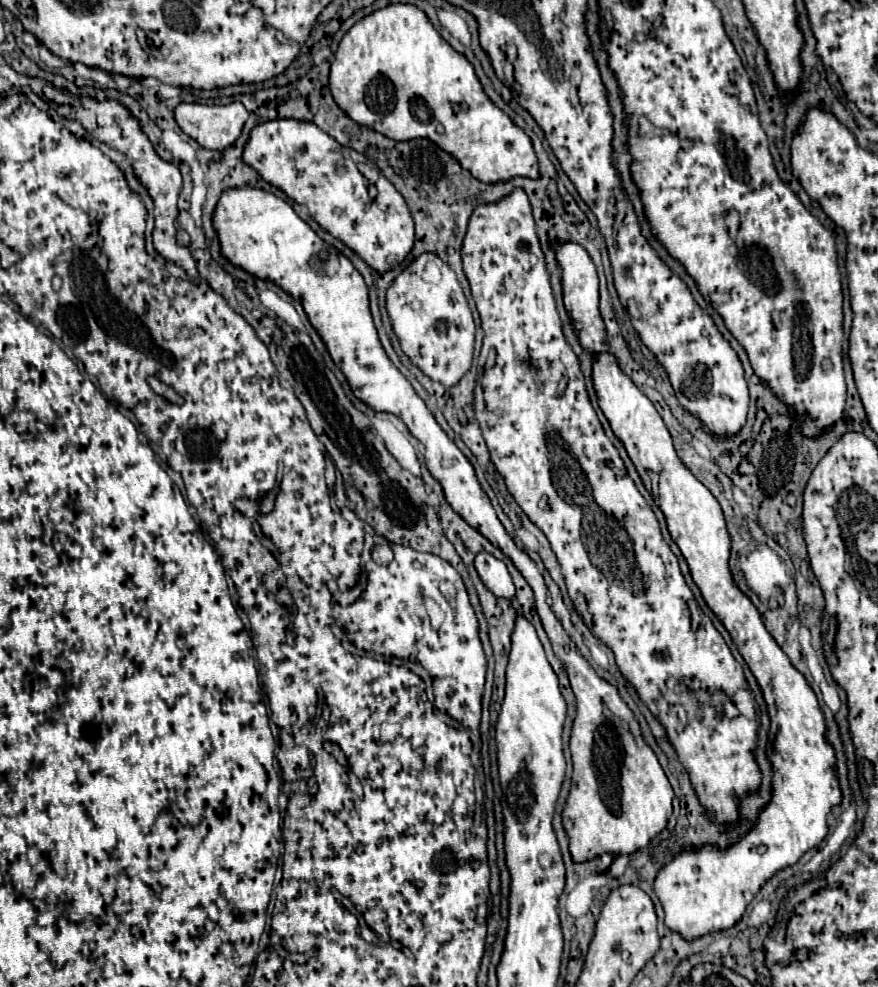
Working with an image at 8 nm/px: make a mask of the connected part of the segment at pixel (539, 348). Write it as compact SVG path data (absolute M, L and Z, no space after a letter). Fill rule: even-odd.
M514 188L508 196L496 200L496 202L488 202L488 204L480 204L474 208L470 220L468 220L468 230L462 242L462 250L460 250L462 262L464 262L464 274L470 282L472 288L472 298L476 302L478 314L480 314L480 324L484 330L484 344L482 344L482 352L480 352L480 370L482 370L482 392L484 392L484 408L476 410L476 420L480 424L482 436L488 444L490 450L490 458L496 466L496 470L502 474L502 478L506 480L508 492L514 496L516 504L524 510L524 514L546 534L560 566L562 566L562 574L566 580L566 588L568 588L568 596L574 604L574 610L582 616L584 624L590 628L590 632L602 640L616 658L616 664L622 672L622 676L636 688L640 700L650 708L650 712L660 720L660 724L664 726L670 744L674 746L678 760L682 762L682 766L686 768L690 782L696 790L696 796L702 804L702 808L706 810L706 816L710 816L716 824L722 824L724 828L730 828L732 824L736 824L736 820L740 818L738 814L738 806L740 800L758 792L760 784L762 784L762 772L758 768L754 750L756 750L756 742L758 742L758 722L756 720L748 720L746 716L742 716L738 712L738 708L732 702L732 696L740 690L740 688L748 688L748 682L744 678L744 670L742 666L734 660L728 644L724 642L722 634L714 628L714 624L710 622L710 626L702 624L692 630L692 612L688 602L695 600L692 590L688 588L680 566L678 566L678 558L674 556L674 552L670 550L670 546L664 542L662 534L660 534L660 526L658 526L658 518L654 516L652 508L648 506L648 502L644 500L644 496L638 492L638 488L634 486L632 478L628 476L624 462L618 454L618 450L614 448L614 444L608 440L608 436L604 434L604 428L590 404L590 396L586 392L586 384L584 384L584 374L580 370L580 360L574 354L572 346L566 342L566 336L562 332L562 322L556 310L556 302L554 302L554 292L552 292L552 284L550 284L550 276L546 270L546 258L544 252L540 248L540 240L536 234L536 224L534 224L534 216L532 216L532 208L530 208L530 200L526 196L526 192L522 188ZM490 352L496 352L496 364L492 368L486 368L486 358ZM670 684L686 684L684 694L680 698L680 702L670 706L670 700L666 700L666 694L670 692Z

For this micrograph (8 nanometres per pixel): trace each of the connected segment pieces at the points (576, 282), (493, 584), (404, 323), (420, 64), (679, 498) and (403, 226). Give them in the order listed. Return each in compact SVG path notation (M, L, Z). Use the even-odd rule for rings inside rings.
M558 244L556 246L556 258L558 264L562 268L562 286L564 286L564 304L568 308L568 312L572 312L572 320L576 320L576 324L580 324L580 328L584 328L584 336L580 336L580 340L584 340L586 348L596 348L596 344L600 344L600 340L604 340L604 324L600 320L600 312L598 312L598 274L596 268L588 256L588 252L580 246L580 244Z
M480 552L474 560L476 572L484 586L498 598L514 598L514 584L508 574L508 568L502 560L496 560L494 556L488 556L488 552Z
M420 254L394 278L386 290L386 310L402 352L426 376L444 386L454 386L468 372L474 350L472 312L456 274L436 254ZM428 262L434 262L440 268L440 280L436 284L422 278Z
M388 4L386 8L358 20L344 34L330 66L330 90L336 104L358 124L364 124L392 140L428 138L440 144L448 154L456 156L456 160L460 160L460 164L478 180L490 184L510 180L512 176L540 176L528 134L486 96L470 60L456 52L432 26L428 16L414 4ZM438 124L444 126L444 134L438 134Z
M600 356L600 360L596 360L592 378L604 416L624 444L646 490L664 512L670 536L686 558L708 608L730 632L738 652L756 676L772 720L772 748L768 748L768 756L776 778L772 780L772 800L758 816L758 824L738 844L724 852L714 846L696 848L696 852L680 852L656 876L654 892L666 912L666 926L686 942L692 942L710 932L732 928L760 888L778 870L796 864L804 852L824 840L828 834L826 816L842 802L836 754L834 746L826 740L826 722L814 690L804 674L790 664L790 658L764 628L756 606L732 580L728 568L730 536L718 500L688 472L688 468L684 468L654 404L632 384L632 380L628 380L628 376L624 376L624 372L620 372L620 368L616 368L616 364L612 364L612 356ZM760 846L766 846L764 854L758 852Z
M278 118L254 126L242 160L268 184L282 190L294 202L304 204L326 232L342 240L376 272L394 268L412 250L414 224L402 194L384 176L376 180L376 194L370 194L370 184L358 168L358 164L368 162L366 156L342 146L314 122Z

